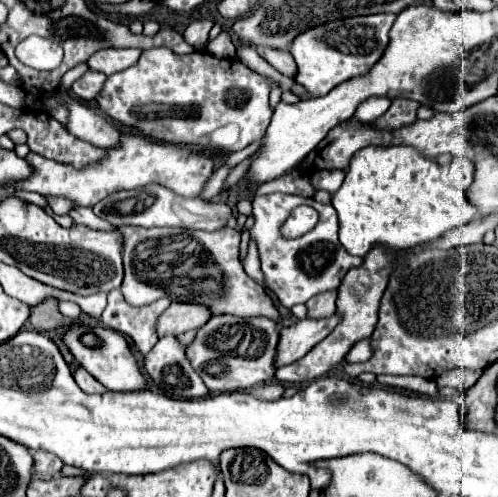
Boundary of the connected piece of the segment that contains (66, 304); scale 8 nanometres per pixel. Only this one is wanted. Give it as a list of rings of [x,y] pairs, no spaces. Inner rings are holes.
[[[57,300],[61,313],[69,318],[78,319],[82,314],[80,307],[71,301]]]

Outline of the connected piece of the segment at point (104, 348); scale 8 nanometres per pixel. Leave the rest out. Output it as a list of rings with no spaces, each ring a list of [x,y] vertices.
[[[75,325],[65,333],[65,343],[77,363],[85,367],[109,391],[145,391],[147,377],[141,373],[135,355],[125,337],[101,325]]]

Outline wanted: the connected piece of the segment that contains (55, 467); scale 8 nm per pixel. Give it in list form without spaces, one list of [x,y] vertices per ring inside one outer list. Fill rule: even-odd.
[[[35,451],[33,453],[35,459],[35,477],[37,479],[53,479],[53,477],[61,477],[61,469],[63,463],[59,461],[59,457],[53,457],[53,453],[45,453],[45,451]]]

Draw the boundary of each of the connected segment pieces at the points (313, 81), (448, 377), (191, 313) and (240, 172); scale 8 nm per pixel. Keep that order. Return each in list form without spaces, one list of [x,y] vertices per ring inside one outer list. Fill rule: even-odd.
[[[379,13],[325,23],[301,33],[291,45],[291,55],[297,63],[295,81],[303,85],[311,97],[321,97],[327,95],[335,85],[367,73],[385,53],[393,21],[393,13]]]
[[[453,369],[441,375],[441,387],[455,387],[459,391],[467,391],[481,373],[477,371],[469,371],[469,369]]]
[[[171,303],[157,321],[157,335],[181,335],[189,329],[199,329],[209,321],[207,305],[197,303]]]
[[[255,153],[255,155],[251,155],[249,159],[245,159],[245,161],[241,161],[239,165],[235,165],[235,169],[231,171],[231,175],[229,175],[229,179],[227,179],[227,185],[225,185],[225,189],[229,189],[231,185],[235,185],[235,183],[237,183],[237,181],[239,181],[239,179],[241,179],[241,177],[243,177],[243,175],[247,173],[247,169],[249,169],[249,165],[253,163],[253,159],[255,159],[257,155],[259,155],[259,153]]]

